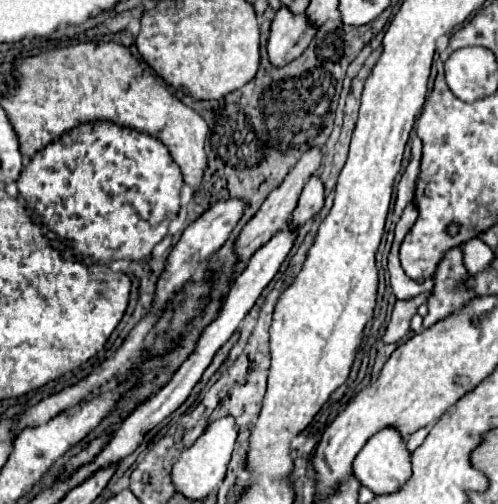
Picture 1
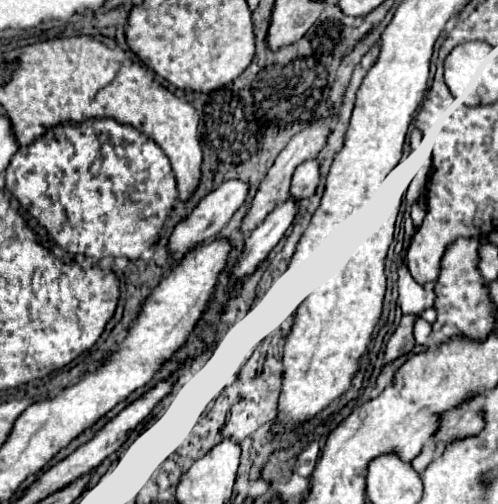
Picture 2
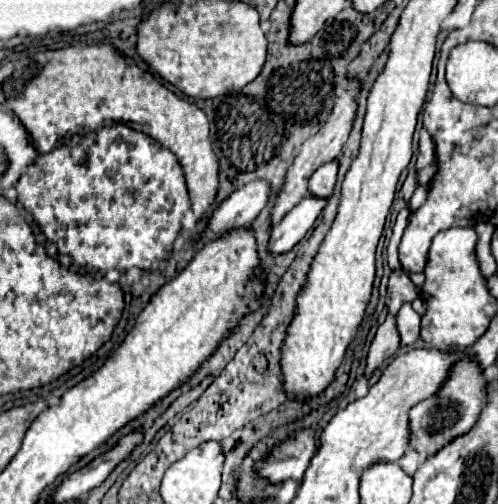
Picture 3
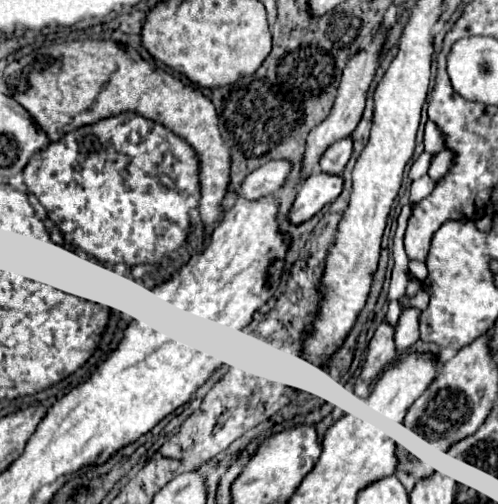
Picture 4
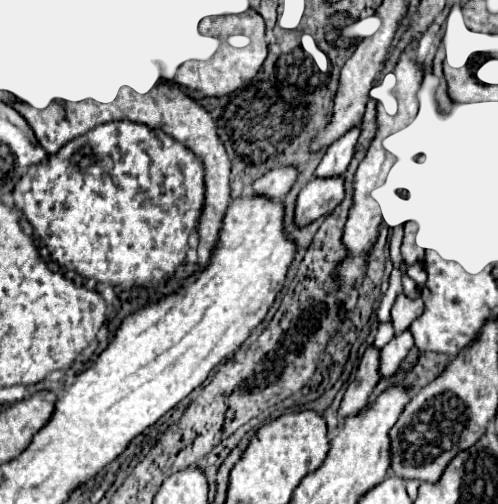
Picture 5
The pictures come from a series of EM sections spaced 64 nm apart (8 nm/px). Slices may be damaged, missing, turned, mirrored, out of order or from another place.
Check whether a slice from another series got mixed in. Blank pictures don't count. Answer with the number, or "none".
none

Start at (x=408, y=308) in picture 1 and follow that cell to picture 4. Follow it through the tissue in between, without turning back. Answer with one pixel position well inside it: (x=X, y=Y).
(x=382, y=347)

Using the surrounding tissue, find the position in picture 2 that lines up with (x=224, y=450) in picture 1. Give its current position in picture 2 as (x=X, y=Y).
(x=233, y=457)

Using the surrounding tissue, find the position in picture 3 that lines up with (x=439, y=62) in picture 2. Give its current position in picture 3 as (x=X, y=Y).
(x=441, y=63)

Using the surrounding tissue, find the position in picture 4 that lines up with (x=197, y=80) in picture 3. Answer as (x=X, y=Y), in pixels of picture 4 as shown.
(x=202, y=69)

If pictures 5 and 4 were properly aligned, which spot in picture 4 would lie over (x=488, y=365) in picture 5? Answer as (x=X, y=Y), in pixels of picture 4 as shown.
(x=491, y=359)

